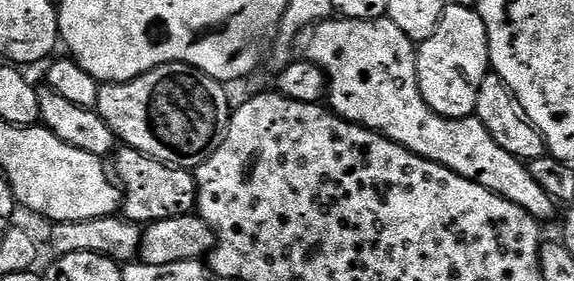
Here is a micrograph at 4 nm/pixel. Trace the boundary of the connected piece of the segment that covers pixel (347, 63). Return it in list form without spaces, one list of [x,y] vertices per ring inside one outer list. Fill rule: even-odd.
[[[390,17],[376,21],[328,19],[312,28],[309,36],[306,60],[323,69],[329,86],[329,105],[337,116],[377,131],[473,183],[481,183],[481,187],[529,211],[540,223],[554,215],[556,201],[533,179],[524,162],[497,144],[478,117],[443,117],[425,103],[417,79],[416,42],[410,41]]]

